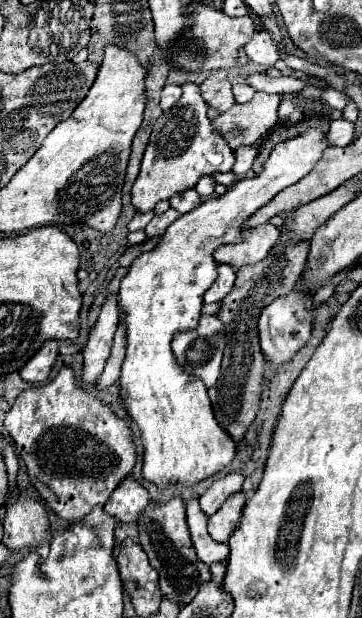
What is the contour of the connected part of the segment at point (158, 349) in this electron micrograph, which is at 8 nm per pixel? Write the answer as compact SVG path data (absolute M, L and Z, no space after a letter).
M307 130L299 138L281 142L271 152L269 160L263 166L263 172L255 178L239 180L231 190L227 190L221 198L211 198L203 204L199 204L193 212L183 214L177 218L161 236L159 244L151 252L143 252L139 258L133 260L129 272L125 274L119 290L119 308L125 318L125 332L127 332L127 356L121 366L119 386L121 386L121 398L125 400L125 408L131 414L131 418L141 428L141 440L143 440L143 476L161 488L165 488L169 482L185 482L195 484L221 468L225 468L233 454L235 454L235 442L219 428L211 400L207 396L207 386L203 380L195 376L187 376L183 372L171 352L171 340L179 332L187 332L191 328L197 328L201 318L201 306L203 306L203 294L217 278L217 264L213 260L213 250L217 250L223 244L235 244L243 242L243 236L247 232L245 222L249 216L255 214L263 204L273 200L283 188L297 184L301 178L305 178L317 160L321 158L323 150L329 146L327 136L323 130Z

